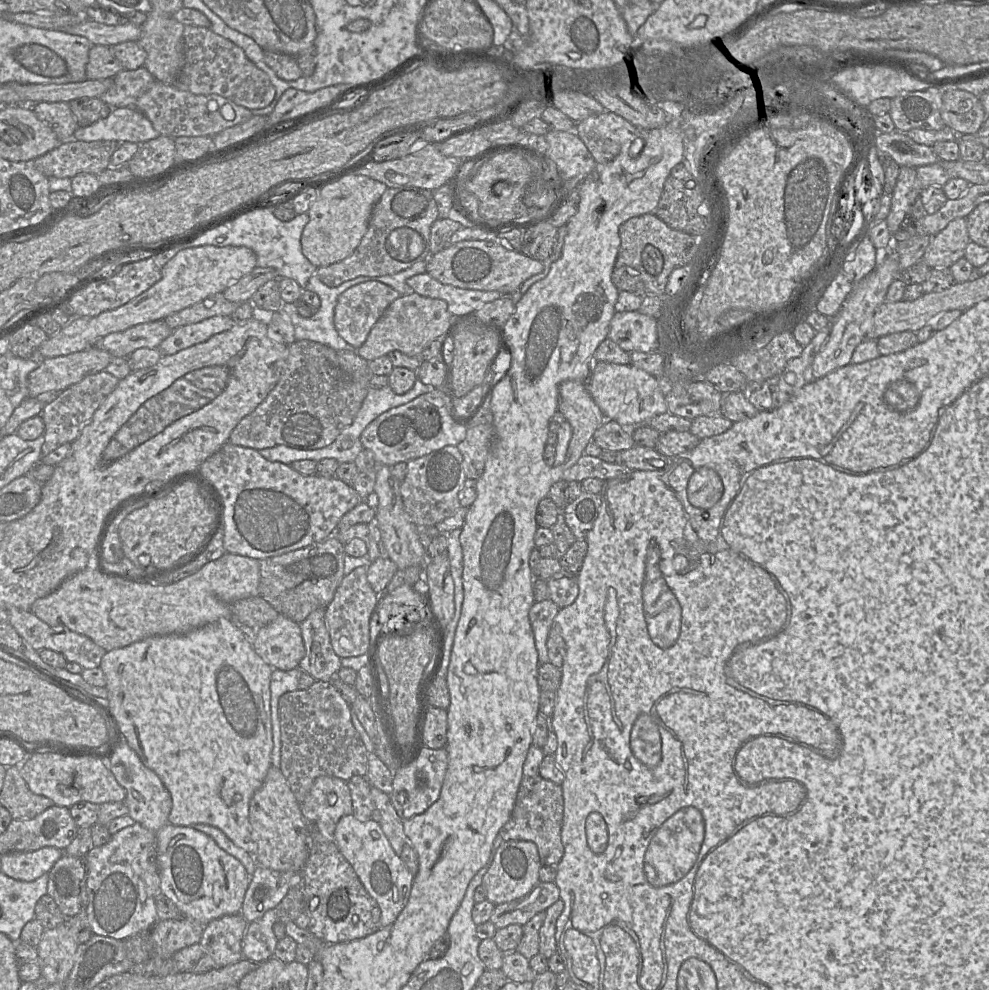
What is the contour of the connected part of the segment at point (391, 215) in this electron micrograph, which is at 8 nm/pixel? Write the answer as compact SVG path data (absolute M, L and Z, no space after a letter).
M417 187L387 188L374 206L367 232L354 252L338 263L317 268L316 273L326 286L337 287L359 276L393 275L417 262L427 261L430 257L430 230L437 219L439 212L432 191Z

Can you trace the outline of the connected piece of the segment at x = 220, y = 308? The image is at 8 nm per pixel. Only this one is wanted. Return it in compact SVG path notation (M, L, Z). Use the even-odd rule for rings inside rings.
M217 293L167 316L164 320L174 330L180 326L194 324L217 315L231 316L238 305L227 300L223 293Z

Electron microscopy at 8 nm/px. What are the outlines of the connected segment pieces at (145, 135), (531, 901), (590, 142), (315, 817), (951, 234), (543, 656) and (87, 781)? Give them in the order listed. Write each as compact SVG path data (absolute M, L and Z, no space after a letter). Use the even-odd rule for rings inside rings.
M120 107L112 108L110 114L103 119L88 125L78 126L73 134L73 139L76 141L116 141L132 142L136 144L144 143L148 140L155 139L161 134L155 130L151 121L135 107Z
M539 882L525 897L495 905L490 921L497 929L511 924L524 925L559 899L559 888L555 882Z
M604 111L576 123L577 135L598 164L611 162L624 143L640 136L640 130L622 117Z
M332 776L316 778L300 809L308 824L314 825L322 835L333 836L338 821L353 814L347 782Z
M956 218L932 238L922 260L929 268L950 268L964 257L969 242L966 218Z
M547 599L539 602L535 601L529 610L529 619L540 664L549 662L547 639L559 609L553 601Z
M38 754L26 758L19 772L32 793L49 798L56 806L70 808L78 802L101 805L106 802L124 802L126 798L125 789L116 781L106 760L99 758Z

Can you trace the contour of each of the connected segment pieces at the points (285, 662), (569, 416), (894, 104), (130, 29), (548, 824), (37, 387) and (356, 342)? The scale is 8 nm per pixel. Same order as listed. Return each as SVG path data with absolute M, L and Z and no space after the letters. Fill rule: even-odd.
M279 614L275 621L259 629L238 626L249 637L256 653L273 669L288 671L299 667L305 656L299 623Z
M567 380L559 385L558 411L572 427L572 437L564 464L564 473L571 468L592 440L594 432L606 420L586 388L586 384L577 380Z
M927 87L922 91L903 92L891 99L888 113L895 129L907 132L914 128L934 131L945 128L940 115L942 92Z
M86 20L74 26L64 27L62 31L87 38L93 45L113 46L126 41L138 41L141 26L128 21L116 25L102 24Z
M539 776L522 778L514 809L508 822L501 828L499 835L504 841L532 841L538 848L538 854L543 866L553 866L560 862L564 854L561 841L563 821L563 793L561 785L555 784Z
M91 347L89 349L64 356L42 359L39 361L38 367L31 371L28 375L28 397L37 397L46 392L62 392L66 388L81 381L86 376L104 371L113 358L114 357L108 351L97 347Z
M377 281L363 282L347 289L338 297L334 311L338 334L354 348L360 348L387 307L399 297L401 295L395 289Z

